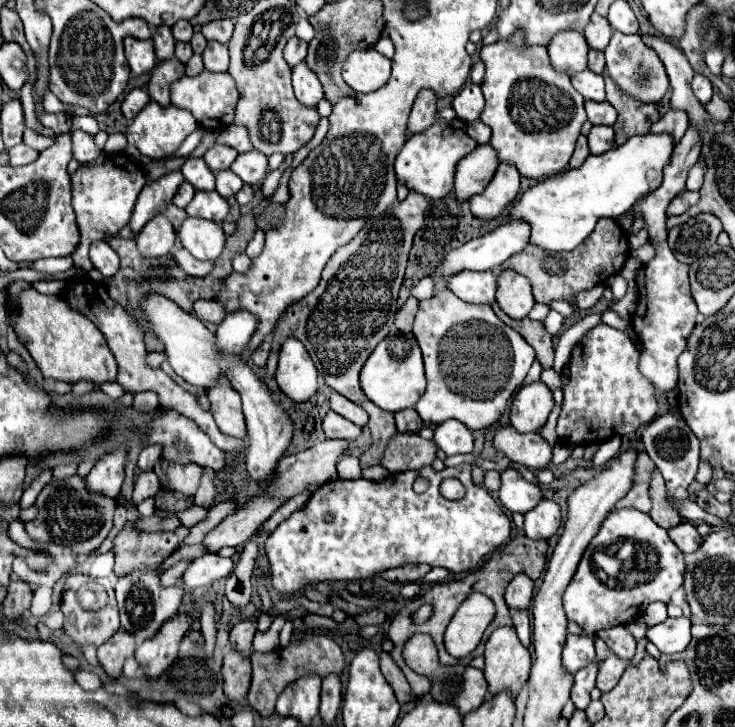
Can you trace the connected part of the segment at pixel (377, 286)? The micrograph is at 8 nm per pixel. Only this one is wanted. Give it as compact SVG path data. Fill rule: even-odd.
M408 193L404 201L394 203L384 215L370 219L368 225L348 245L340 247L330 257L322 271L318 287L302 297L302 301L292 303L286 309L284 319L274 329L272 351L266 365L270 375L274 375L276 371L278 351L284 339L292 335L294 339L304 343L324 383L352 403L364 407L370 415L368 427L372 431L374 443L372 449L360 455L362 469L380 465L380 457L384 457L384 445L388 445L390 437L396 433L396 427L392 413L382 411L364 395L358 375L374 347L392 331L392 317L398 311L398 289L404 279L412 239L414 233L424 225L424 211L428 207L430 203L424 195Z

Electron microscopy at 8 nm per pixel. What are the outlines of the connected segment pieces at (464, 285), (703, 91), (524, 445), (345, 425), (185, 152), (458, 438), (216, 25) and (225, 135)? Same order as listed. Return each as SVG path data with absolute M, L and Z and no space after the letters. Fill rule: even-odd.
M462 271L448 279L446 287L466 303L488 303L496 299L496 275L492 271Z
M698 73L694 75L692 89L694 89L694 95L698 97L698 101L700 101L702 105L706 105L706 103L708 103L708 99L712 97L712 83L710 83L706 77L698 75Z
M506 425L494 435L494 449L530 469L546 469L552 463L552 447L538 433L516 433L512 425Z
M328 411L328 413L326 413L322 425L324 425L324 433L326 433L328 439L354 441L354 439L362 433L362 429L360 429L358 425L354 425L352 421L340 417L340 415L334 413L334 411Z
M199 126L194 132L192 132L191 135L184 140L178 151L176 151L176 157L188 156L191 154L204 135L205 131L203 130L205 129Z
M444 421L434 429L434 443L446 455L470 453L474 447L474 437L460 421Z
M220 19L220 21L210 21L202 27L202 35L206 41L218 41L218 43L228 43L234 31L232 19Z
M230 125L230 127L226 127L224 131L220 131L218 137L216 137L216 143L234 147L238 153L252 151L252 143L250 143L248 131L246 131L244 127L238 127L238 125Z

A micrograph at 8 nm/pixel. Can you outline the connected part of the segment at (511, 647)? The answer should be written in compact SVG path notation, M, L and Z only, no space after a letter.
M498 627L490 639L486 641L486 651L484 651L484 677L488 683L488 691L492 695L500 693L500 691L510 691L512 697L516 697L522 689L522 685L528 681L530 675L530 653L528 649L518 641L516 629L514 627Z

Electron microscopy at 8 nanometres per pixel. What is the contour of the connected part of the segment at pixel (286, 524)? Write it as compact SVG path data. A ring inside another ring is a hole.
M462 463L460 467L442 471L434 471L432 467L410 469L408 473L388 475L382 481L360 477L324 483L308 503L282 521L265 542L274 589L282 597L292 597L300 593L306 583L364 581L408 563L444 567L452 573L474 569L482 557L508 541L512 523L492 495L472 483L470 471L472 465ZM420 475L430 481L428 491L422 495L412 491L412 483ZM446 477L462 481L466 489L462 501L448 501L440 495L438 487ZM326 513L334 515L332 523L324 521Z

